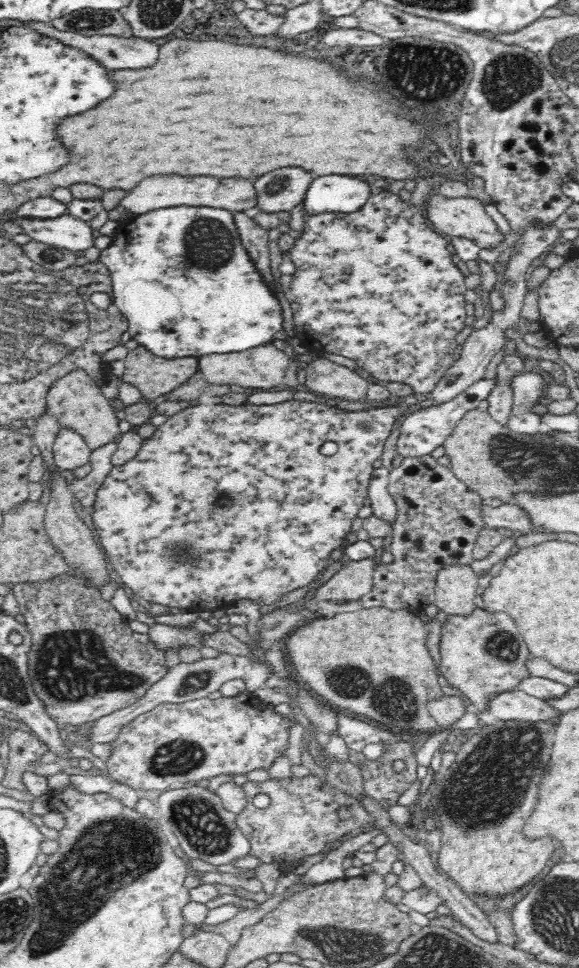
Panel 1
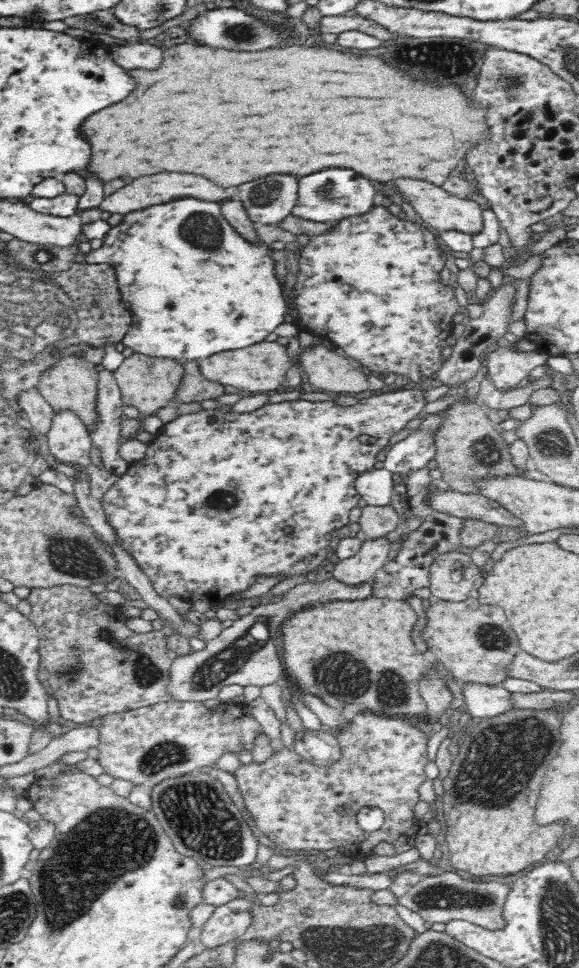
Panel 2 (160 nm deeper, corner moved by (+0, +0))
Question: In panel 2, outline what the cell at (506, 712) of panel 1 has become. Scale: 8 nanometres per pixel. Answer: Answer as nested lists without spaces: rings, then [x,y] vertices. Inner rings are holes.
[[[462,685],[466,710],[472,717],[494,718],[516,709],[512,693],[502,686]]]

